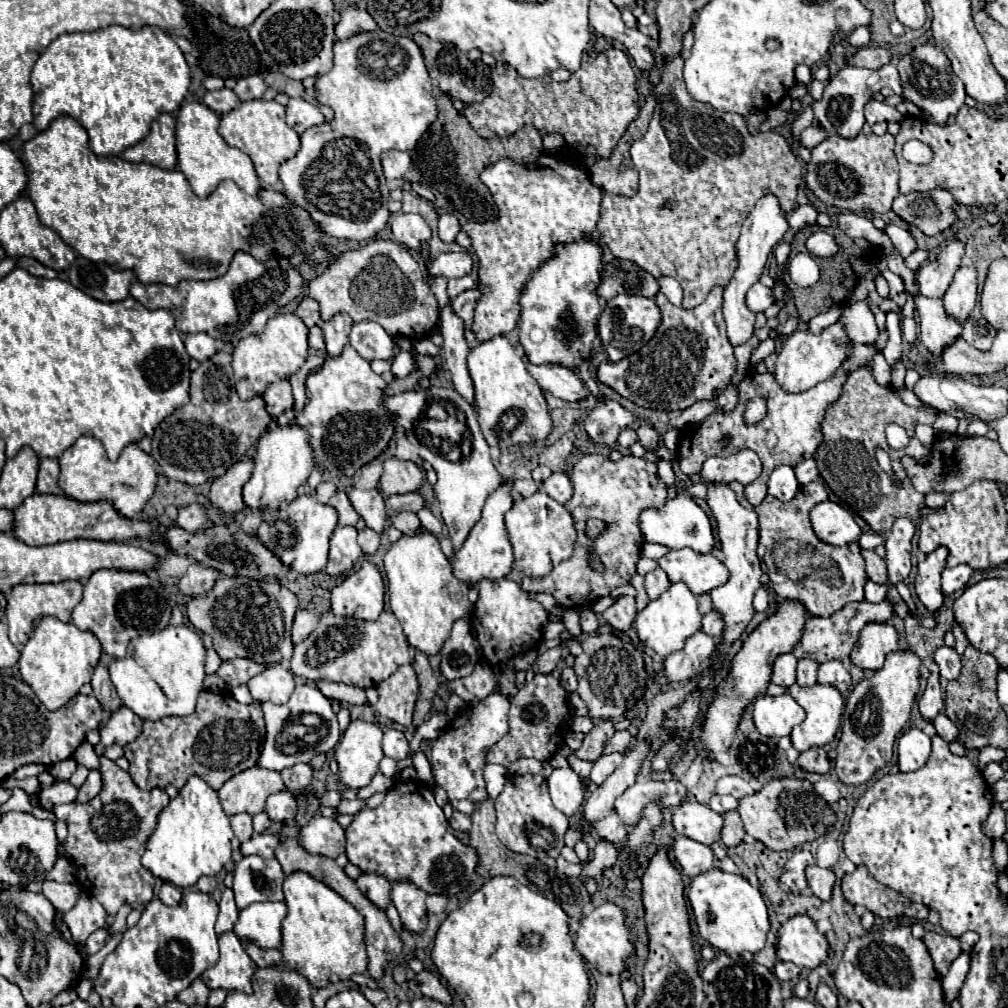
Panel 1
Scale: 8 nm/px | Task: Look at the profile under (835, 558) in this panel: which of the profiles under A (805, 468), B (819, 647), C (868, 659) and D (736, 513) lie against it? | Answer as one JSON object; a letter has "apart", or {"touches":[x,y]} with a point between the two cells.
{"A":{"touches":[810,482]},"B":{"touches":[837,611]},"C":"apart","D":{"touches":[758,537]}}

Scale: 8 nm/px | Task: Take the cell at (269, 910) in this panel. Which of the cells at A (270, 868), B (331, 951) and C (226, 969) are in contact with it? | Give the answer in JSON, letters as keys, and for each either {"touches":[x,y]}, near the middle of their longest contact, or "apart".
{"A":{"touches":[261,901]},"B":{"touches":[281,923]},"C":{"touches":[237,936]}}

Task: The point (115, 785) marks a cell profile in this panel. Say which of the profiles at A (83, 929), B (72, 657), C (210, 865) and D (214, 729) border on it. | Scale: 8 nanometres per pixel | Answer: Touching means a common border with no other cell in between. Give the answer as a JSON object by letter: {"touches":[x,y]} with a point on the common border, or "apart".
{"A":{"touches":[96,899]},"B":"apart","C":{"touches":[147,839]},"D":{"touches":[139,787]}}

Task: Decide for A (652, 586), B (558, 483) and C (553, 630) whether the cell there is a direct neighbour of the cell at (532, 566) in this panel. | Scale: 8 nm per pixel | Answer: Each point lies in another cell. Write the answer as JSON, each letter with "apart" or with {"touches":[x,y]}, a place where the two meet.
{"A":"apart","B":{"touches":[551,496]},"C":"apart"}

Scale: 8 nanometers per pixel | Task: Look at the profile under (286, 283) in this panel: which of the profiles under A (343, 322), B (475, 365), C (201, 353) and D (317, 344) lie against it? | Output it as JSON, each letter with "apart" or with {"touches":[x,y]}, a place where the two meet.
{"A":"apart","B":"apart","C":{"touches":[203,332]},"D":"apart"}

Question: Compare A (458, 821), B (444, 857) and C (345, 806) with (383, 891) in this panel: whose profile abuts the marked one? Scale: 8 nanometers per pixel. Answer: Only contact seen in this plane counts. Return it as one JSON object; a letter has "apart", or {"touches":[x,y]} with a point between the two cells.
{"A":"apart","B":{"touches":[378,874]},"C":"apart"}

